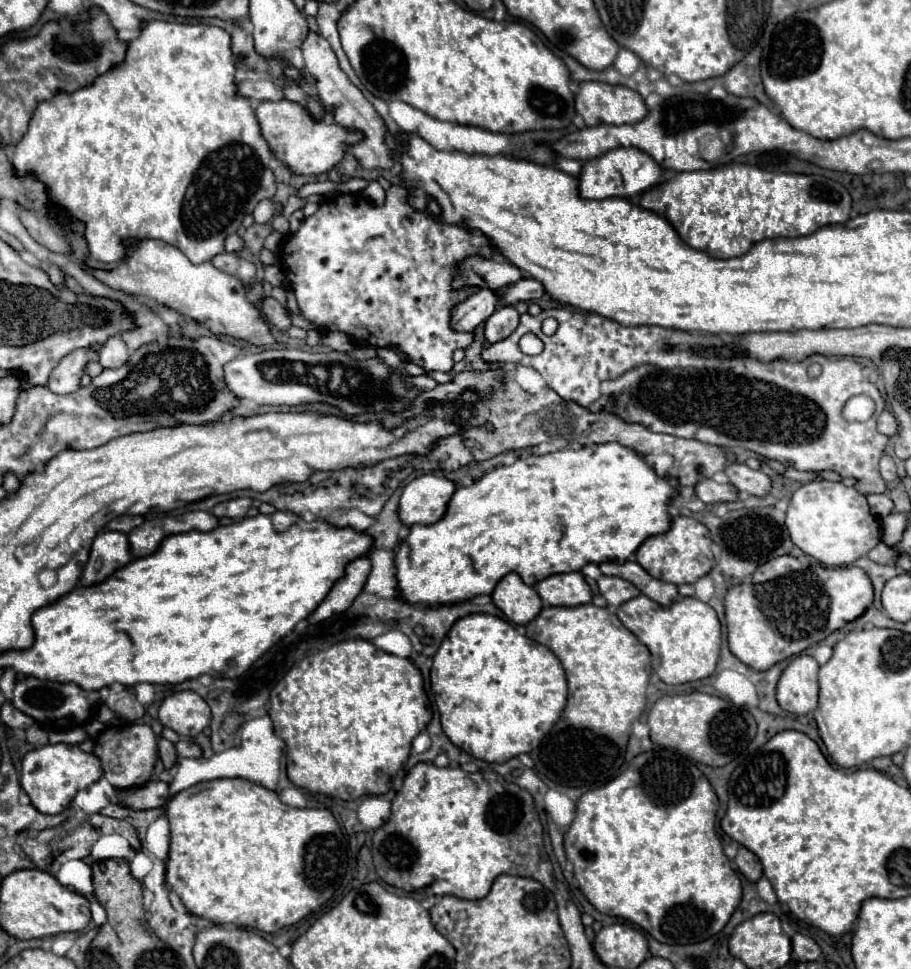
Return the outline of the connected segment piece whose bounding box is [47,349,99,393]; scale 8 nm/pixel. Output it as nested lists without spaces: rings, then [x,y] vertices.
[[[75,349],[61,359],[49,379],[49,389],[53,393],[75,393],[81,389],[81,375],[87,363],[97,361],[99,353],[95,349]]]

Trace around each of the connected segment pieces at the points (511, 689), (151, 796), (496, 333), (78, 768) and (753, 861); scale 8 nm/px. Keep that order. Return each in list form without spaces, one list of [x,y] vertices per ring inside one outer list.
[[[473,613],[473,615],[467,615],[463,619],[459,619],[451,631],[445,635],[439,651],[435,653],[433,657],[433,667],[431,667],[431,691],[435,695],[435,703],[437,703],[437,709],[441,713],[441,725],[443,725],[443,731],[445,735],[463,751],[471,753],[473,757],[477,759],[483,759],[487,763],[505,763],[521,753],[531,753],[539,743],[541,739],[549,733],[549,729],[557,723],[559,715],[563,713],[563,707],[565,707],[565,701],[567,701],[567,677],[565,677],[565,671],[559,663],[559,659],[555,659],[555,655],[551,655],[551,651],[535,641],[531,641],[529,637],[525,635],[519,635],[517,629],[501,619],[501,617],[495,617],[495,615],[487,615],[487,613]]]
[[[149,781],[143,787],[127,789],[127,791],[117,791],[117,795],[121,799],[127,799],[129,807],[133,807],[133,809],[163,807],[171,799],[169,783],[163,783],[163,781]]]
[[[497,307],[495,313],[485,321],[485,339],[489,343],[501,341],[515,331],[519,325],[519,313],[515,307]]]
[[[45,745],[39,749],[33,749],[25,755],[21,763],[21,789],[29,795],[31,805],[45,813],[45,815],[57,815],[69,807],[73,797],[81,791],[87,789],[91,783],[99,781],[103,775],[99,759],[95,759],[93,753],[81,751],[77,745]]]
[[[739,847],[737,851],[737,857],[735,857],[735,863],[739,867],[739,871],[751,881],[755,883],[761,875],[763,875],[763,867],[759,863],[759,857],[755,853],[751,853],[747,847]]]

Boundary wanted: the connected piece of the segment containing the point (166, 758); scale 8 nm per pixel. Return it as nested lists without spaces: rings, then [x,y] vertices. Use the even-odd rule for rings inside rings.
[[[159,739],[159,757],[163,759],[163,765],[165,769],[171,769],[177,761],[177,751],[175,751],[175,745],[167,739]]]

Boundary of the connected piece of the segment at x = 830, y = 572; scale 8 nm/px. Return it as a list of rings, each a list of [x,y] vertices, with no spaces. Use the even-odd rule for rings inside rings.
[[[791,555],[775,557],[759,565],[751,581],[729,587],[727,591],[725,619],[729,649],[747,667],[767,671],[775,663],[801,653],[845,627],[849,621],[861,617],[871,603],[871,579],[859,567],[823,567],[803,563]]]

